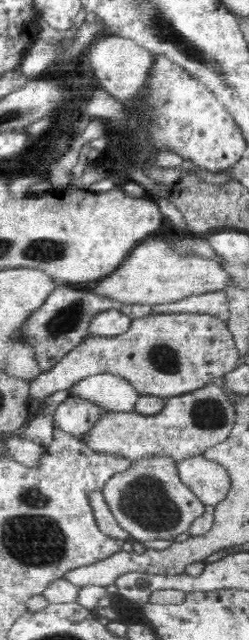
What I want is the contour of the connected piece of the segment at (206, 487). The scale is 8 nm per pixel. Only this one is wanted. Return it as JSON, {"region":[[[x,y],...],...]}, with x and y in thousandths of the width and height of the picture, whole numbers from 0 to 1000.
{"region":[[[787,711],[711,723],[723,748],[823,789],[876,788],[916,772],[916,736],[871,722]]]}

